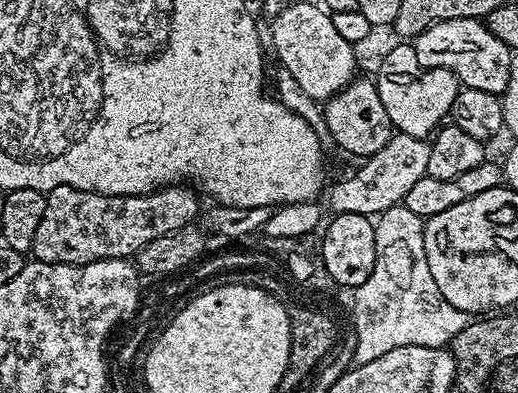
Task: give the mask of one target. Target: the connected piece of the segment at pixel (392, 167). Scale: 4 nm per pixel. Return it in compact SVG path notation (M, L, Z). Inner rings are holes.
M401 133L391 134L388 145L381 147L375 155L369 156L365 160L366 163L359 169L355 175L350 175L347 179L342 179L330 191L330 207L334 215L340 213L360 213L377 217L390 207L397 207L403 202L408 193L408 189L412 189L412 185L416 185L416 181L420 181L428 169L428 153L430 152L430 143L426 139L420 137L412 137L411 135L403 135Z

